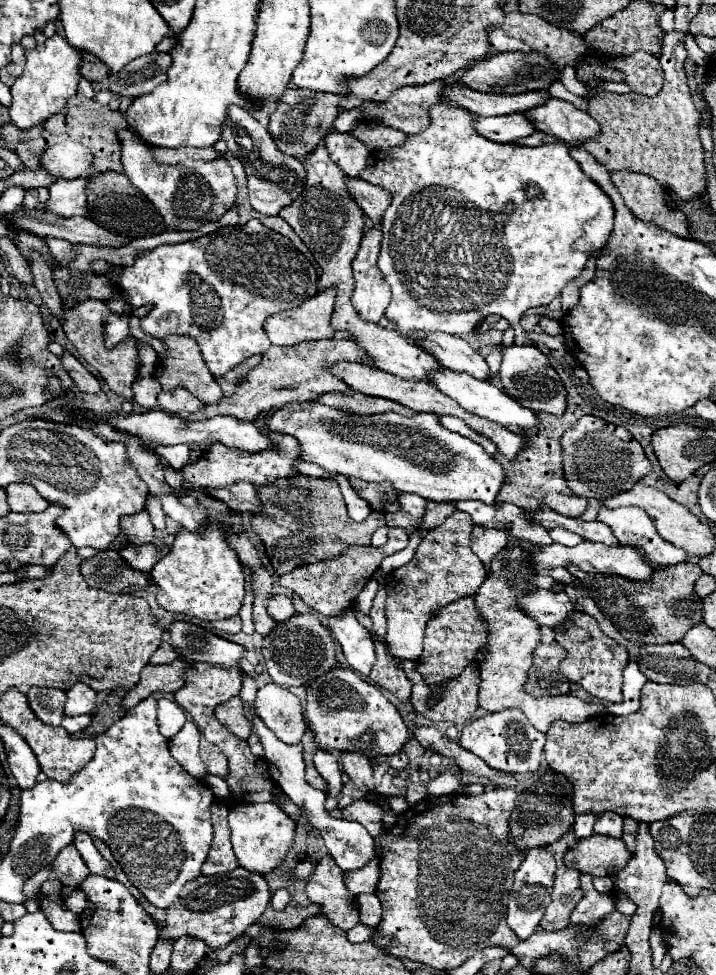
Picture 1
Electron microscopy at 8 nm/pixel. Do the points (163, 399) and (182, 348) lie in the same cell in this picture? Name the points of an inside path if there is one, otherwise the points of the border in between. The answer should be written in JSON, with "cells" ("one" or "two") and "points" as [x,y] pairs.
{"cells":"two","points":[[162,391],[169,392],[181,386],[187,388],[192,394],[199,396],[205,405]]}

